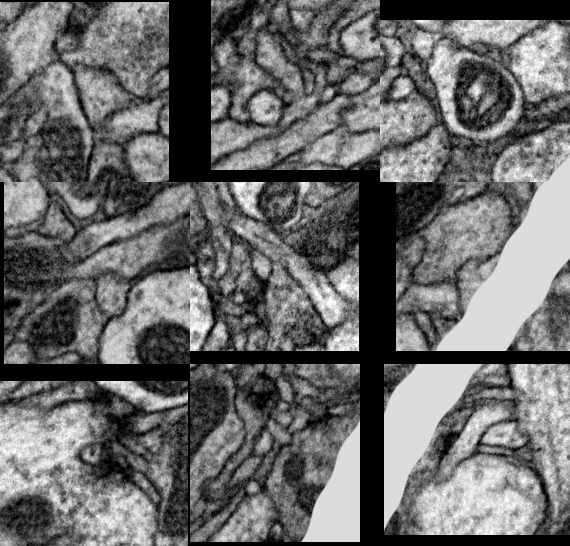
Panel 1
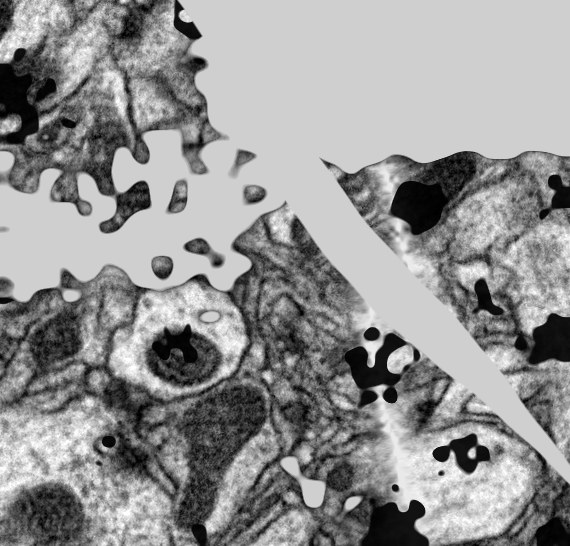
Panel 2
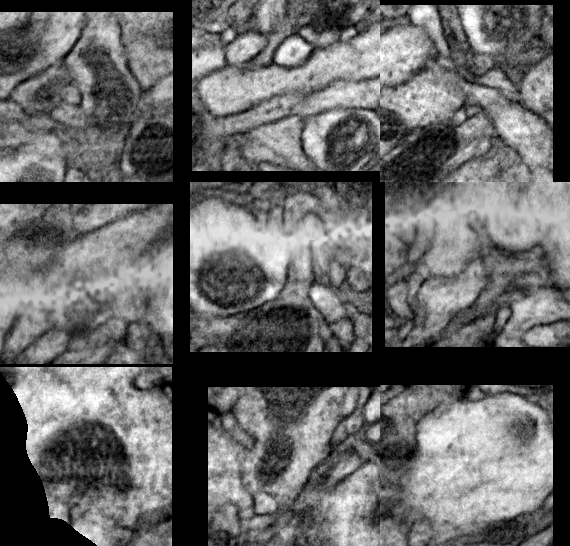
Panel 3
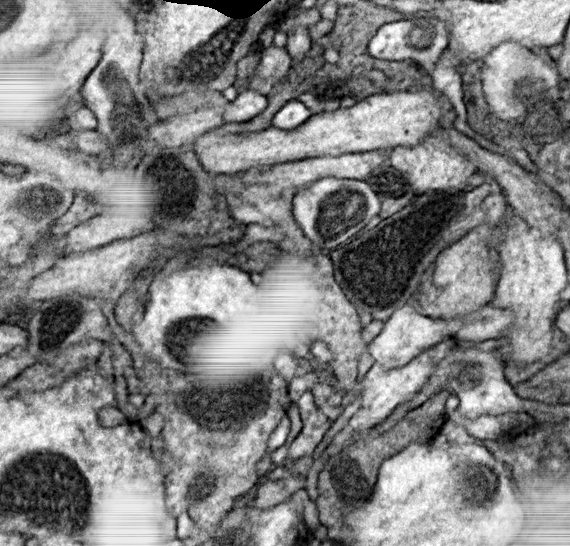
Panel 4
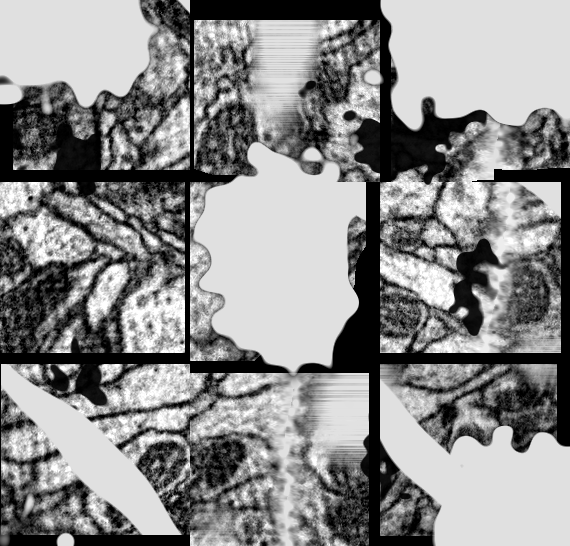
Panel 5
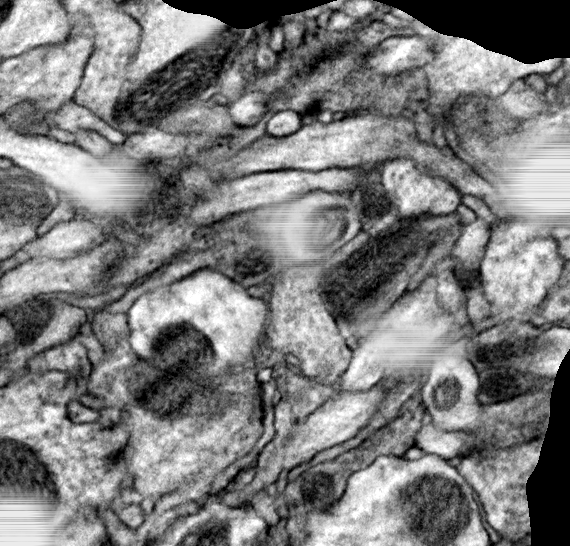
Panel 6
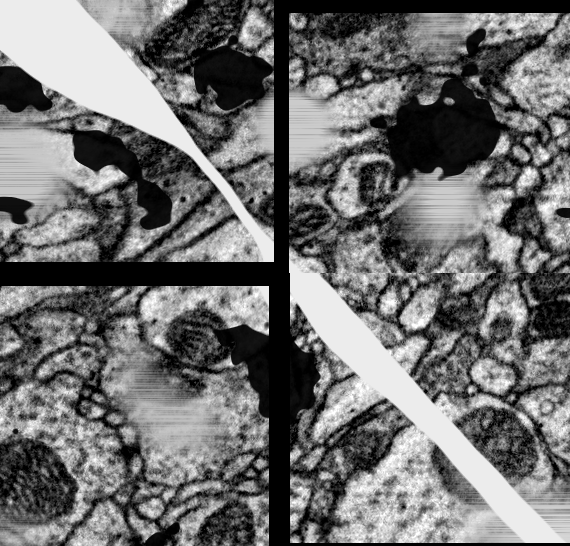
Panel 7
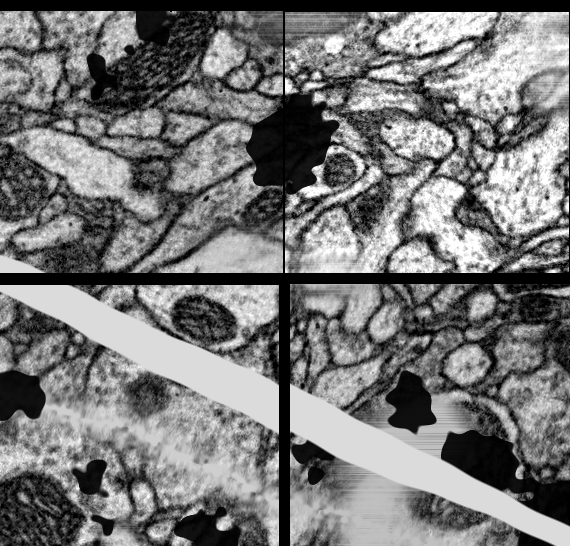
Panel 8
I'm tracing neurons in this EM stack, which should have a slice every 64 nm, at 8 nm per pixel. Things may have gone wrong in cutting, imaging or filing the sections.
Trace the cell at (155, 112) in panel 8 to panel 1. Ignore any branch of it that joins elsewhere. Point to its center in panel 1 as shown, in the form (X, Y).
(135, 119)

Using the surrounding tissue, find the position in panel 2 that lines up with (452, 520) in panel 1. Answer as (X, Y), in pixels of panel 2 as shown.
(440, 484)

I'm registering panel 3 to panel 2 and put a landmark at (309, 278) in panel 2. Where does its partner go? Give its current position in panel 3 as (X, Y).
(334, 191)

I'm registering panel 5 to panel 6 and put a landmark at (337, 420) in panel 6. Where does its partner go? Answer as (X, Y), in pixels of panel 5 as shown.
(178, 135)

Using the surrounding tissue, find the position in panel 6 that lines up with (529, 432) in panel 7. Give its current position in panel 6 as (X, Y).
(468, 499)

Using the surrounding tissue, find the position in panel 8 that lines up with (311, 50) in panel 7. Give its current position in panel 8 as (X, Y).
(260, 53)

